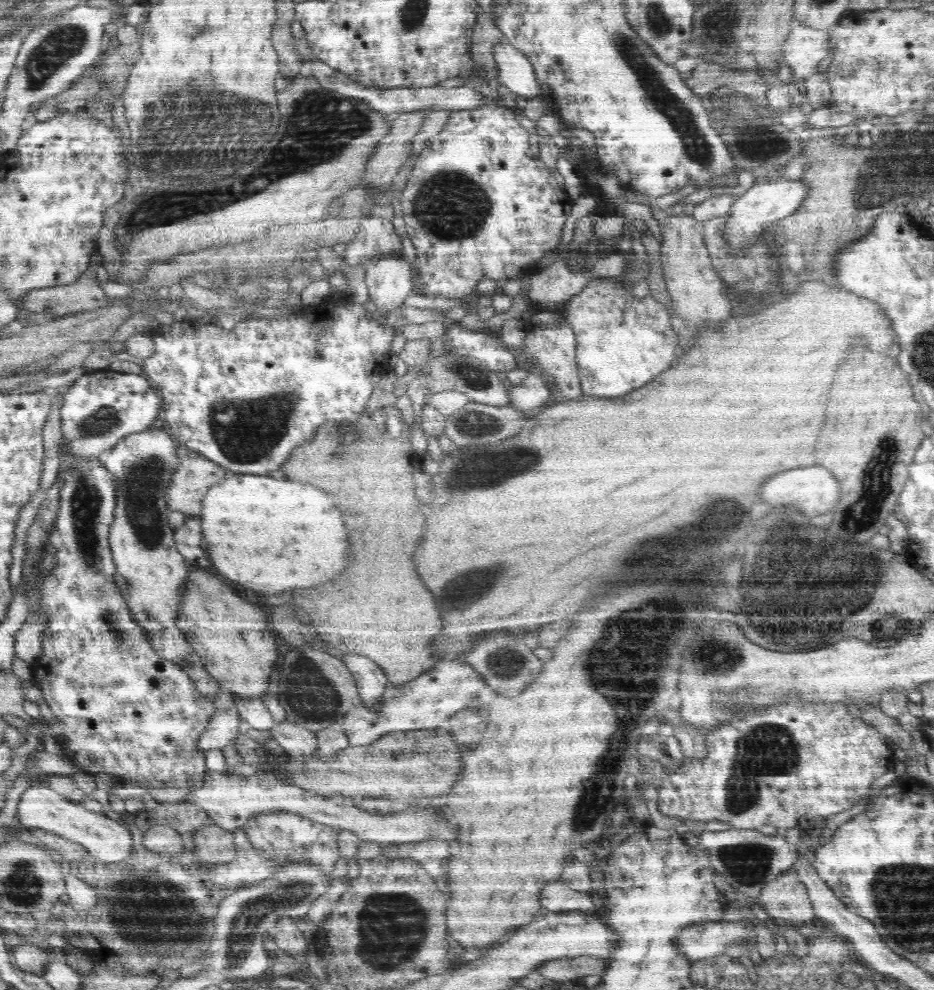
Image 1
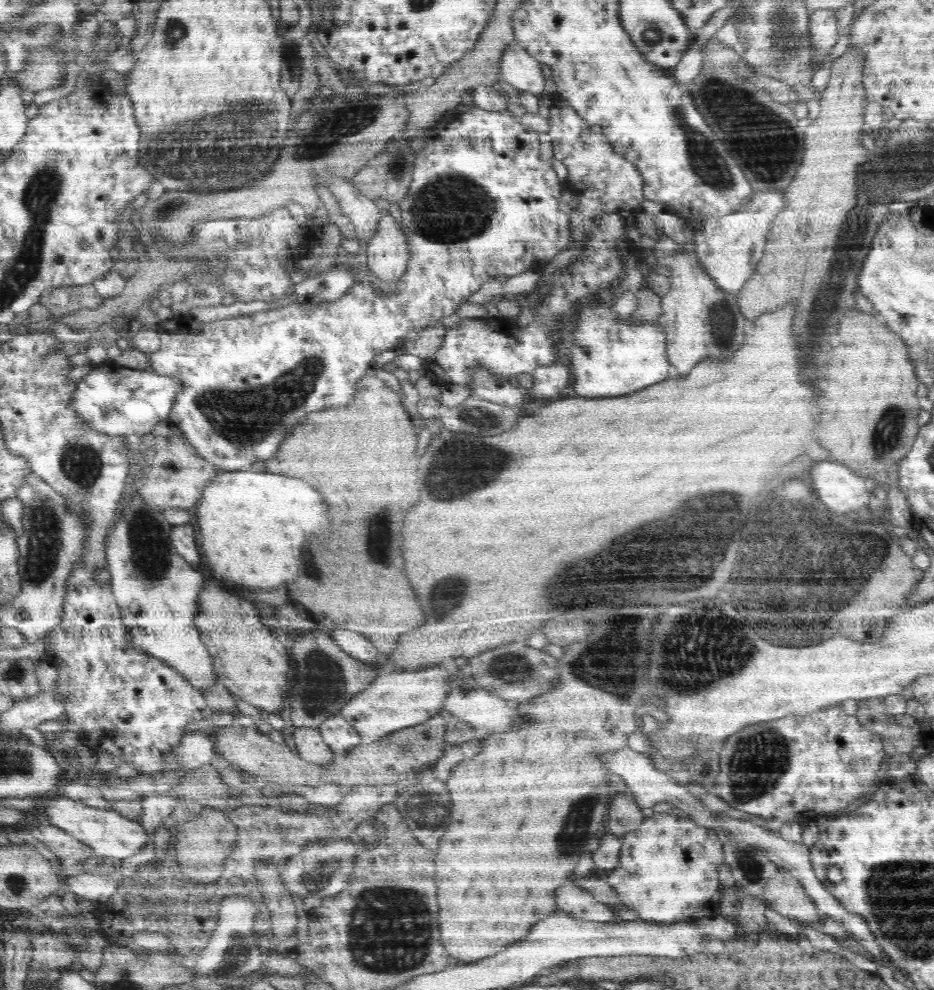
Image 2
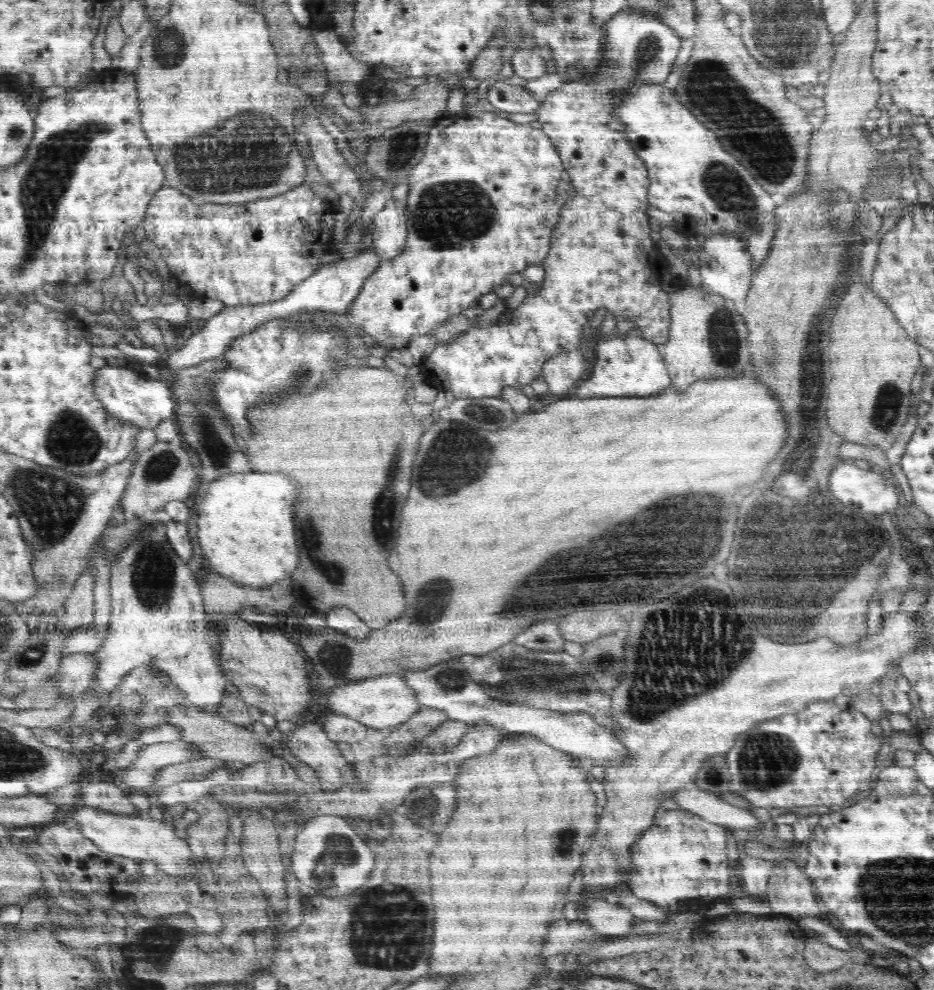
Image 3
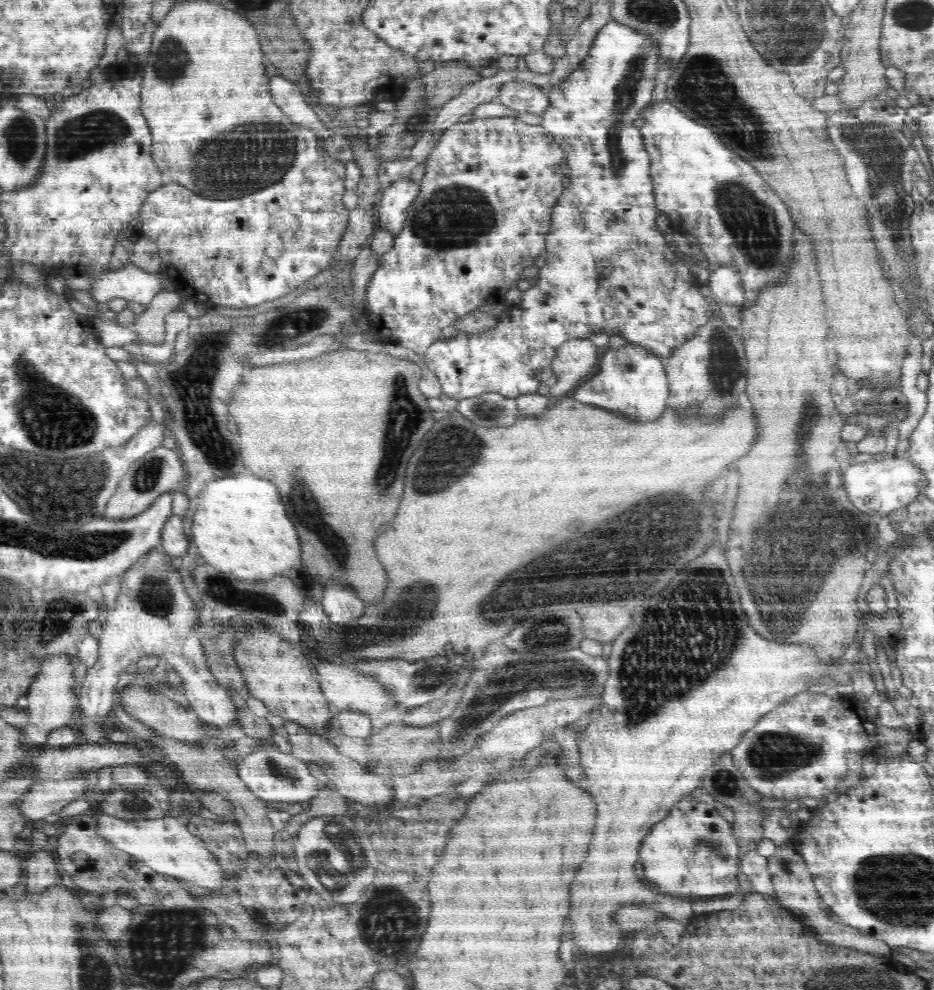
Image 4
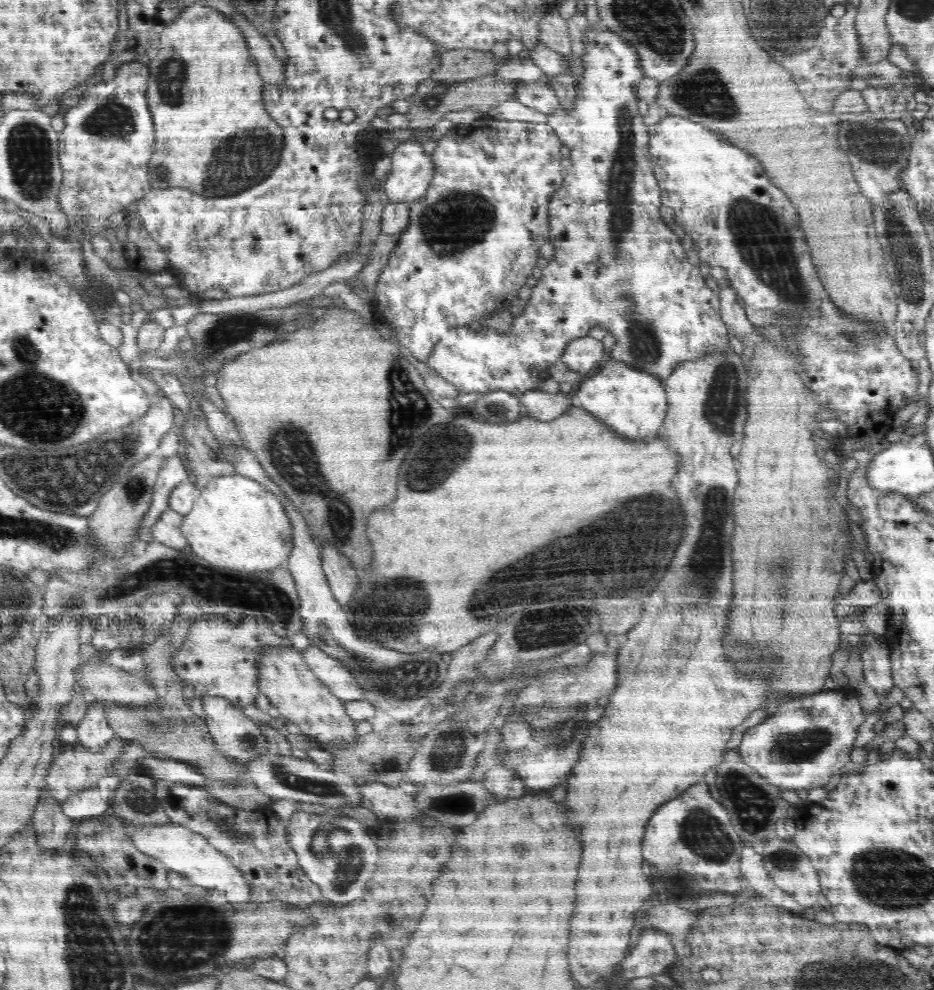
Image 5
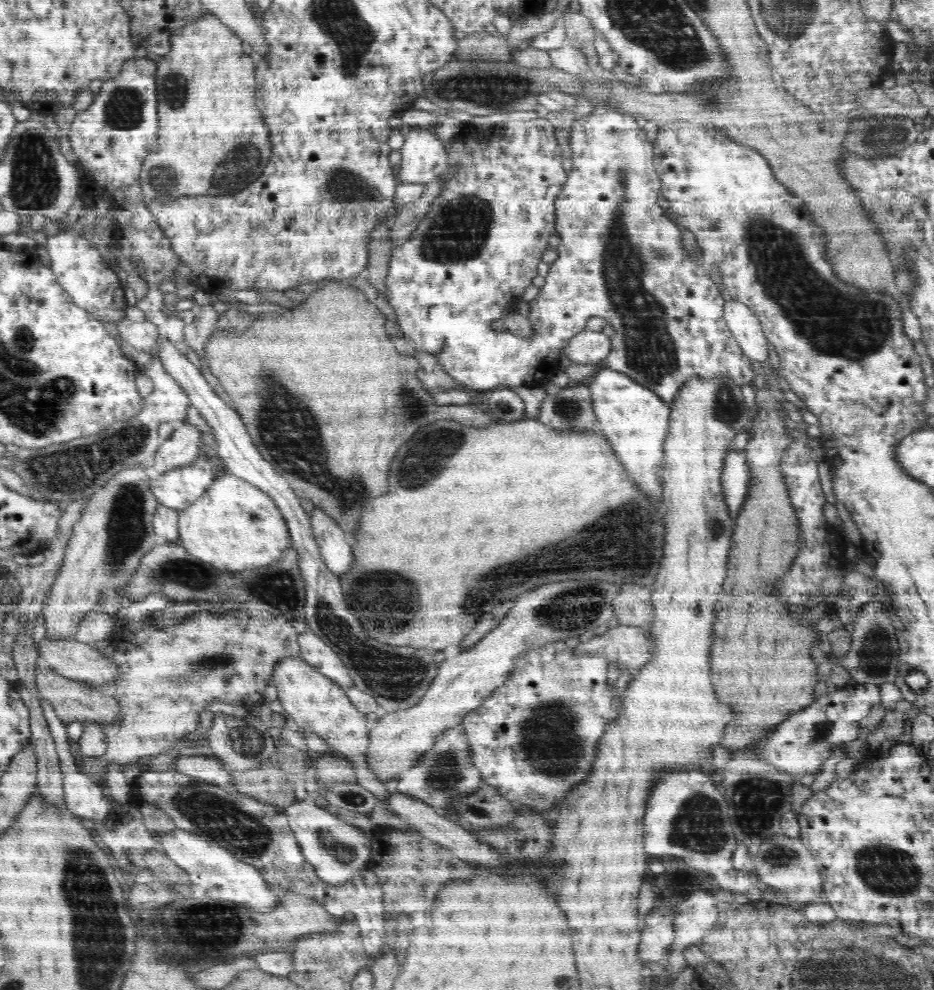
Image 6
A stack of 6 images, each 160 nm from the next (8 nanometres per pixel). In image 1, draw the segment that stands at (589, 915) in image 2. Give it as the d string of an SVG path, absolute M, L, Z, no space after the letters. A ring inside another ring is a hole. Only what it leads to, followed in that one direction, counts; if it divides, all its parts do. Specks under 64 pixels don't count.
M550 882L540 892L540 906L550 912L566 912L566 910L582 910L594 914L596 906L588 894L570 890L564 882Z

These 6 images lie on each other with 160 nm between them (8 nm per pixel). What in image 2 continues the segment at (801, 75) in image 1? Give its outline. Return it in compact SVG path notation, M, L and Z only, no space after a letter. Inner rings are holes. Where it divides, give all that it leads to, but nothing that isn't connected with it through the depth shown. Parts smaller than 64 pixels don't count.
M814 10L810 13L809 32L811 33L811 47L816 56L824 54L836 44L839 39L836 10Z

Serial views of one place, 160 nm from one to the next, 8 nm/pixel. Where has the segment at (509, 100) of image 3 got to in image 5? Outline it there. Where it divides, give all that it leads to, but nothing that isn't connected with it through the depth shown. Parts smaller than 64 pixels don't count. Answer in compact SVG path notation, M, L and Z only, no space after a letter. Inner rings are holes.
M540 80L520 81L513 92L513 99L546 115L559 107L559 98L554 89Z

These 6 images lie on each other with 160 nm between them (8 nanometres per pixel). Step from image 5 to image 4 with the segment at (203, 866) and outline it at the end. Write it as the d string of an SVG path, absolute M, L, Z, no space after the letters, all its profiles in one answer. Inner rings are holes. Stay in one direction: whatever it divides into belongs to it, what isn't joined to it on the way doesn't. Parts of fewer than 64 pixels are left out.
M98 814L96 822L98 834L104 840L112 842L118 850L140 858L140 861L144 860L144 864L148 864L152 870L180 880L190 880L202 888L224 886L224 872L218 866L218 858L204 848L204 842L200 838L190 834L185 820L168 815L164 818L133 821Z

